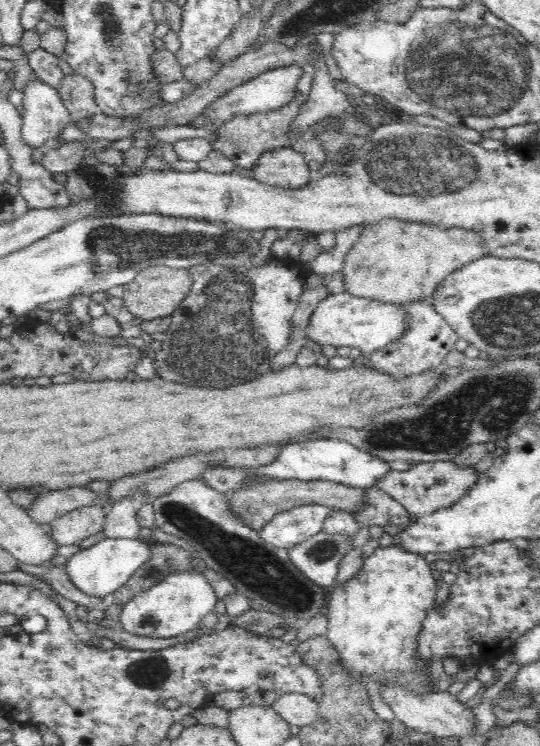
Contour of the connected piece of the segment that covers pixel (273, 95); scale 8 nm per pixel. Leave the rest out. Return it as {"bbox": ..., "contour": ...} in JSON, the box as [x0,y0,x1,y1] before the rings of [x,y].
{"bbox":[205,63,309,123],"contour":[[[292,63],[264,72],[263,75],[256,76],[254,80],[250,80],[222,96],[208,108],[205,115],[214,123],[220,119],[227,119],[228,116],[234,115],[236,112],[268,112],[268,110],[291,105],[292,100],[298,96],[298,80],[304,78],[307,70],[309,70],[309,66],[306,64]]]}

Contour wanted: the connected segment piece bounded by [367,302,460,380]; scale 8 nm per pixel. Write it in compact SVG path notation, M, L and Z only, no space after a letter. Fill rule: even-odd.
M416 302L416 304L406 304L404 307L412 313L414 326L406 332L406 336L400 342L373 352L367 359L369 366L393 380L439 372L446 363L446 356L456 350L456 344L460 340L458 332L452 330L452 325L448 324L448 321L429 302Z

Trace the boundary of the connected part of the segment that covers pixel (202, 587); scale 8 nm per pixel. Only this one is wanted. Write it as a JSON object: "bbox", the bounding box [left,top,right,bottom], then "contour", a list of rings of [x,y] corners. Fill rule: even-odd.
{"bbox":[120,571,217,638],"contour":[[[194,571],[186,573],[175,573],[166,578],[165,582],[160,582],[156,587],[150,588],[147,592],[136,595],[131,601],[128,601],[123,607],[120,615],[120,622],[128,634],[134,636],[148,636],[152,638],[172,638],[190,630],[200,627],[200,622],[209,613],[214,611],[214,604],[217,598],[208,585],[208,581],[203,575]]]}

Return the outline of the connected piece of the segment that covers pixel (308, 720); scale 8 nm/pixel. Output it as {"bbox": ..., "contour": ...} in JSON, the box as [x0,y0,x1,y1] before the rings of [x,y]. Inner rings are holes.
{"bbox":[272,694,319,729],"contour":[[[301,694],[284,695],[272,708],[286,724],[301,729],[318,720],[319,706]]]}

